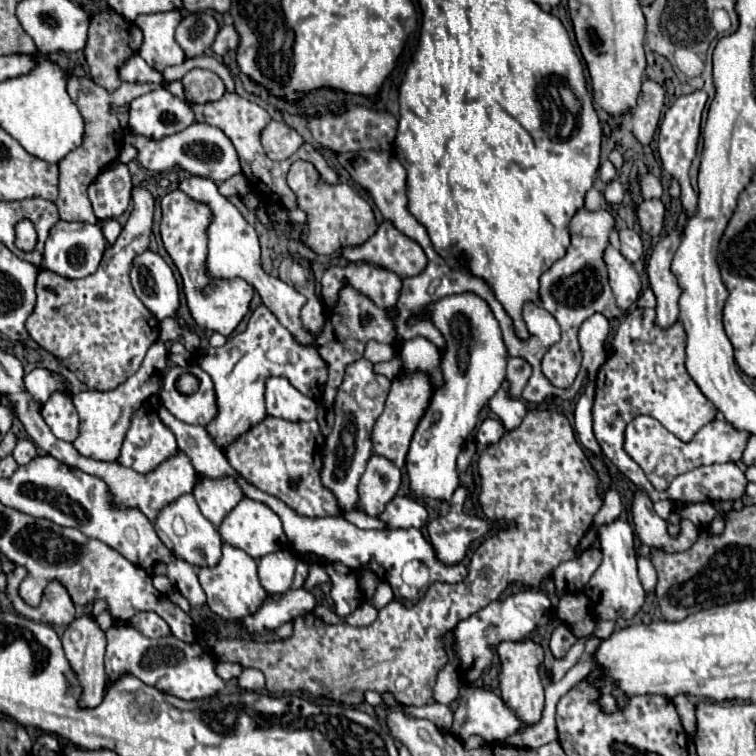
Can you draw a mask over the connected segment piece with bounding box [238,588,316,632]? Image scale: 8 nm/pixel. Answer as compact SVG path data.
M288 590L286 594L272 594L264 604L258 614L252 614L250 618L244 618L238 622L248 632L264 632L264 630L274 630L284 622L290 622L298 614L312 612L316 606L316 596L306 590Z

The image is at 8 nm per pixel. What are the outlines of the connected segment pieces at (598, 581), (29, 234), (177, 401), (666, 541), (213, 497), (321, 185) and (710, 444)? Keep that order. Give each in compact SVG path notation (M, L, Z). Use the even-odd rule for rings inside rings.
M614 520L610 524L598 526L598 540L602 550L602 562L598 570L590 578L590 596L594 602L592 612L600 620L616 620L616 618L632 618L640 606L644 604L644 588L638 578L636 566L636 548L634 548L634 530L628 522Z
M22 218L14 230L16 230L16 246L24 252L32 252L36 246L36 230L32 220Z
M174 366L174 368L170 368L166 372L166 376L162 378L160 400L162 400L162 406L172 416L176 416L180 422L186 422L186 424L206 426L206 422L210 422L210 418L214 418L214 414L216 414L216 410L214 410L214 386L212 386L210 376L200 366L196 366L196 368ZM186 372L192 372L200 378L200 390L192 396L182 396L176 390L178 376L186 374Z
M642 492L634 496L632 518L640 542L650 550L662 550L666 554L688 550L698 540L700 534L700 530L690 520L682 520L682 530L678 538L670 538L666 532L666 522L654 512L650 498Z
M200 478L192 490L200 512L218 528L226 514L242 500L242 490L234 482L234 478L222 478L222 480L208 480Z
M296 160L292 164L292 190L298 194L298 208L302 208L308 214L308 222L304 224L304 242L308 244L310 250L314 250L316 254L322 256L332 256L338 250L344 250L348 246L360 246L364 244L370 236L374 236L374 232L378 230L378 222L376 216L370 208L370 204L361 196L349 183L328 184L320 178L318 170L304 160Z
M638 416L626 426L624 452L646 472L648 480L656 490L666 490L672 482L674 474L682 474L686 470L698 468L702 464L718 464L718 462L740 462L746 448L746 434L732 428L726 420L714 420L698 430L698 434L690 442L682 442L674 434L670 434L656 418Z

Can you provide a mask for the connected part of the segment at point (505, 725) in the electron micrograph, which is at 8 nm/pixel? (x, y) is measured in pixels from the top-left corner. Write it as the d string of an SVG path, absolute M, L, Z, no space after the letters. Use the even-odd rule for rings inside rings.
M460 682L458 708L454 712L454 724L452 724L452 730L450 730L458 740L464 742L470 736L480 736L480 738L484 738L484 742L498 744L498 742L504 742L506 736L510 736L510 734L514 734L518 730L524 730L522 722L518 722L518 718L514 718L512 710L508 710L504 706L500 696L496 696L492 690Z

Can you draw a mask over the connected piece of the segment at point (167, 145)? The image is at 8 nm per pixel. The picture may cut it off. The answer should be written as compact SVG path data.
M200 122L190 126L190 130L184 130L182 134L162 138L162 142L150 142L148 138L138 138L136 134L130 134L130 130L128 130L126 142L130 142L132 146L138 148L138 162L152 172L164 172L164 170L170 170L174 164L178 164L180 168L188 170L190 174L204 176L214 182L224 182L242 172L236 150L234 150L232 142L226 138L226 134L214 126L206 126Z

